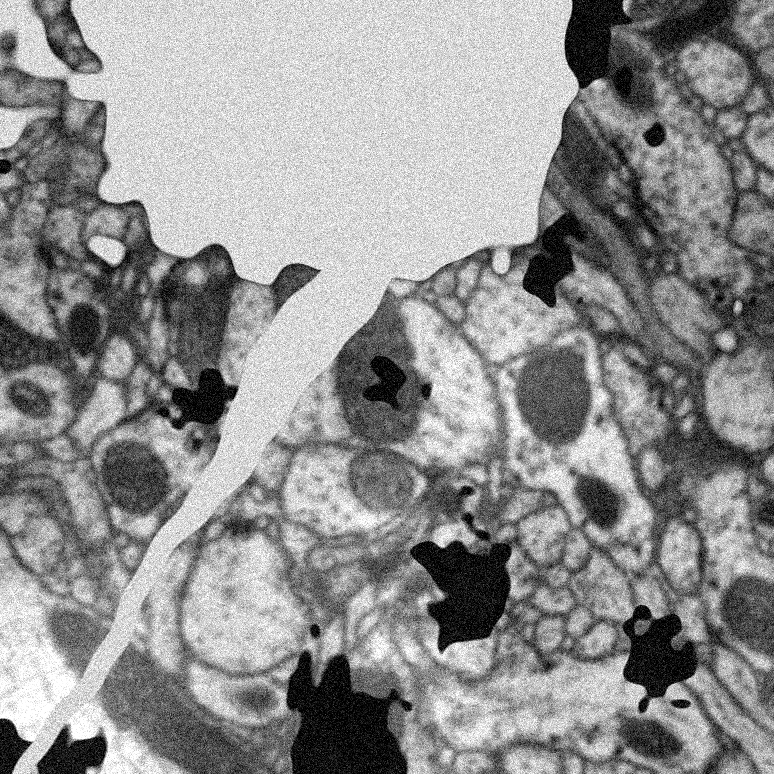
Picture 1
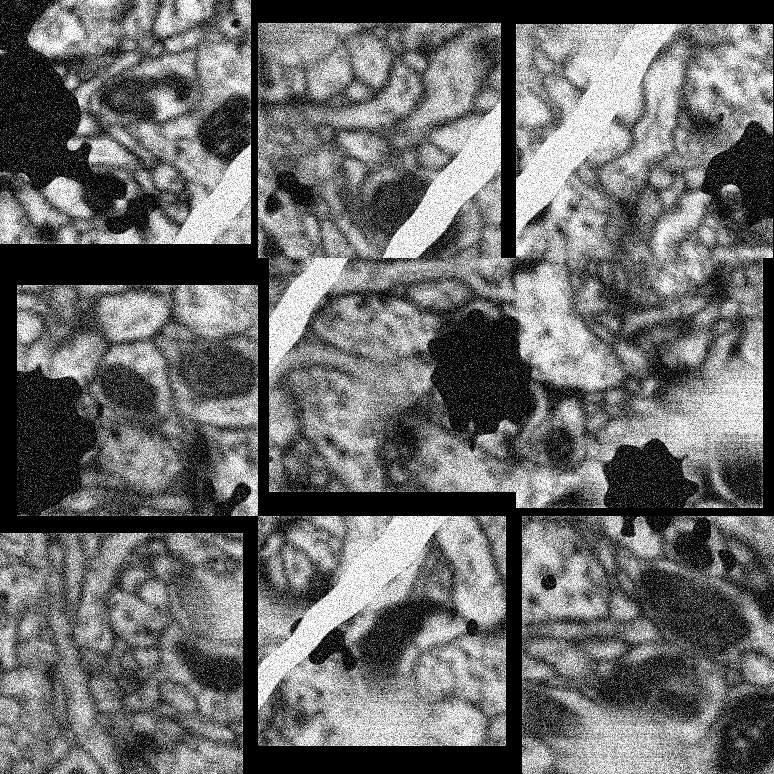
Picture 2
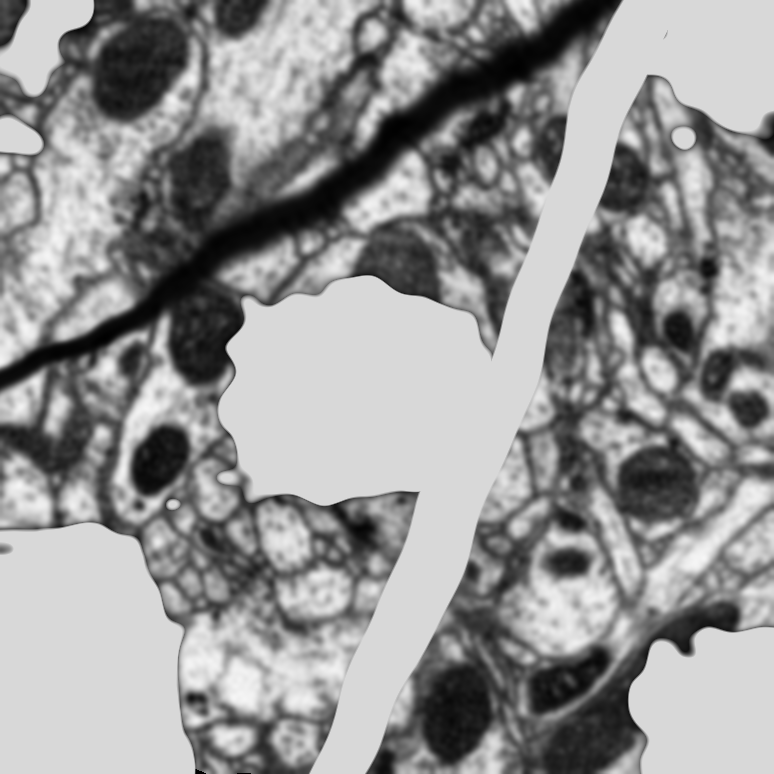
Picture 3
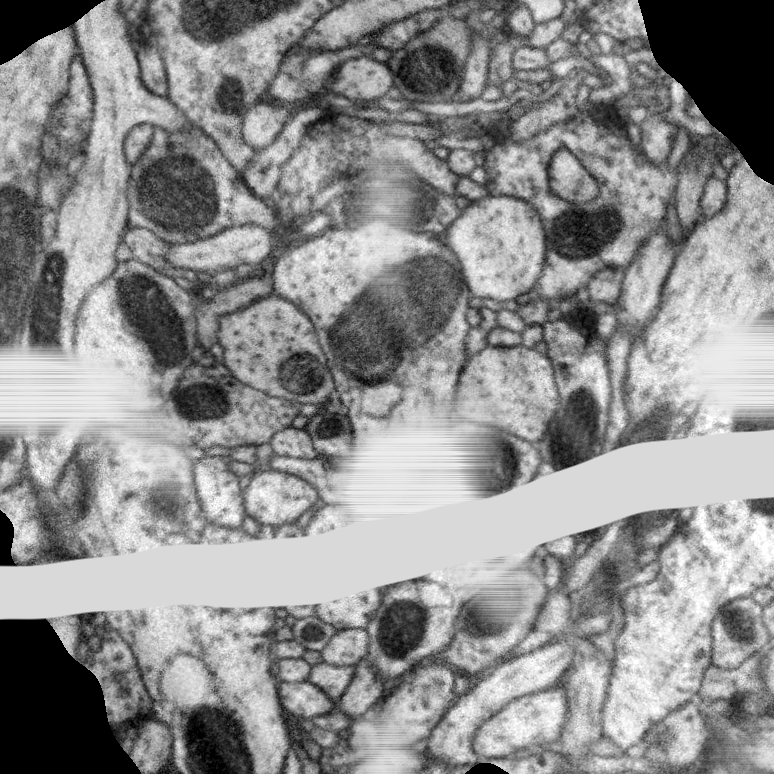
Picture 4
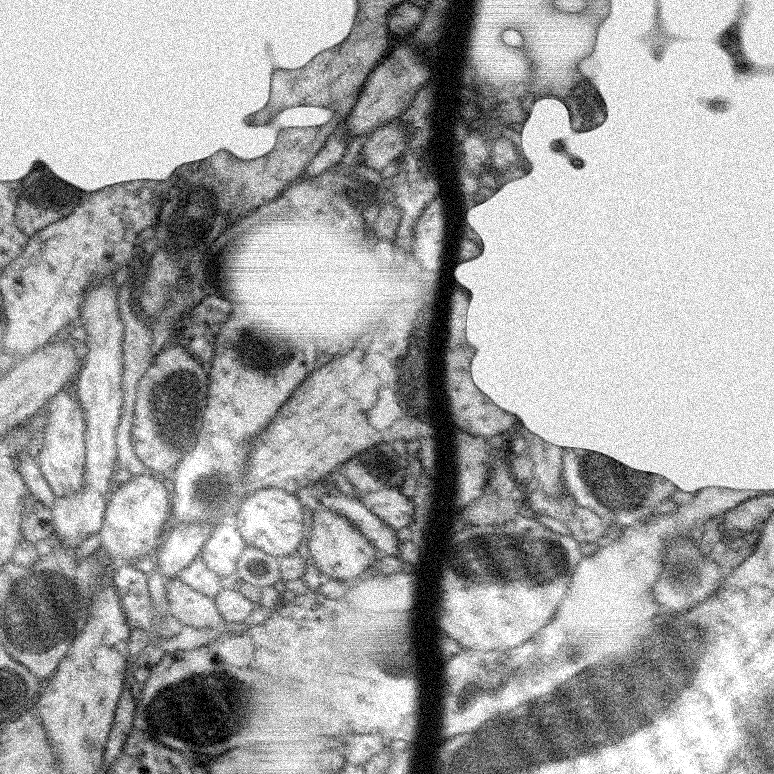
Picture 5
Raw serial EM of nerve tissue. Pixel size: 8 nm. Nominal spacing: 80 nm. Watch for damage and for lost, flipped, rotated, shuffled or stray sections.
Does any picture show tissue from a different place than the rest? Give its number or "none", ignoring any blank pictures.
2

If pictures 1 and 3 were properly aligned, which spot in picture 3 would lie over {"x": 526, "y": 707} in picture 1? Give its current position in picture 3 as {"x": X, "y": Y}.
{"x": 249, "y": 675}

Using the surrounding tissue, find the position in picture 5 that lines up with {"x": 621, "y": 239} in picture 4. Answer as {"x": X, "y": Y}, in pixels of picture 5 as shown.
{"x": 417, "y": 118}

